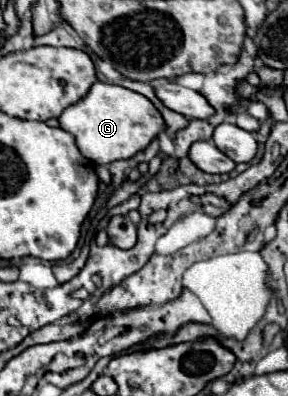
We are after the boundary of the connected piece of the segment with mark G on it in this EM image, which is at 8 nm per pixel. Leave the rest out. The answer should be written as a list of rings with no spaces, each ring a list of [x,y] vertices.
[[[96,81],[82,101],[66,107],[58,117],[64,131],[76,137],[80,153],[98,165],[108,165],[118,159],[128,159],[142,151],[160,131],[166,129],[162,115],[156,107],[140,93],[126,87]]]

